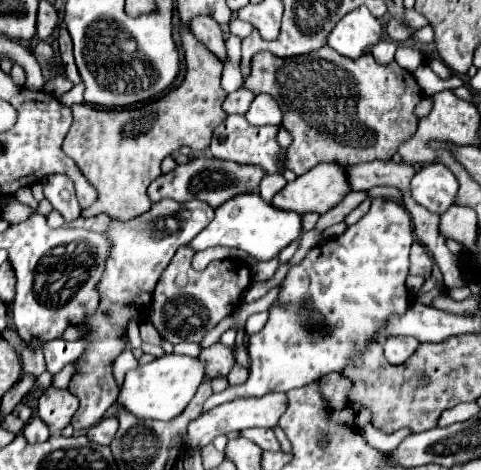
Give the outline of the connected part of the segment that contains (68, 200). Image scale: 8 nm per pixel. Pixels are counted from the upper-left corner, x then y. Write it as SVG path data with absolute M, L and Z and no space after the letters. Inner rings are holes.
M54 174L42 180L44 198L58 210L66 222L72 222L80 216L80 204L74 194L74 182L66 174Z

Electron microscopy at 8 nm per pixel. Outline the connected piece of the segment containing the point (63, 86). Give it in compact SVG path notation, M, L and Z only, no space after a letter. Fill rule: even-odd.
M56 76L54 80L50 80L50 82L44 86L44 90L50 92L50 94L54 94L54 96L62 96L64 92L72 90L72 86L74 86L74 84L70 84L70 80L66 80L64 76Z

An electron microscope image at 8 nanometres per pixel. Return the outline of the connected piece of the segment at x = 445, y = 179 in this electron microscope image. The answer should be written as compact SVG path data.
M426 164L412 178L412 196L434 214L444 214L458 192L456 176L444 164Z

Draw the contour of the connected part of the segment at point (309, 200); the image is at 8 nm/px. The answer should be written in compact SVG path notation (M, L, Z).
M318 164L314 168L310 168L306 174L298 176L294 182L286 184L272 200L272 204L276 208L282 210L292 210L298 214L306 214L306 212L318 212L324 214L330 208L334 208L336 204L340 204L348 194L350 194L350 180L346 180L346 170L342 170L340 164Z

